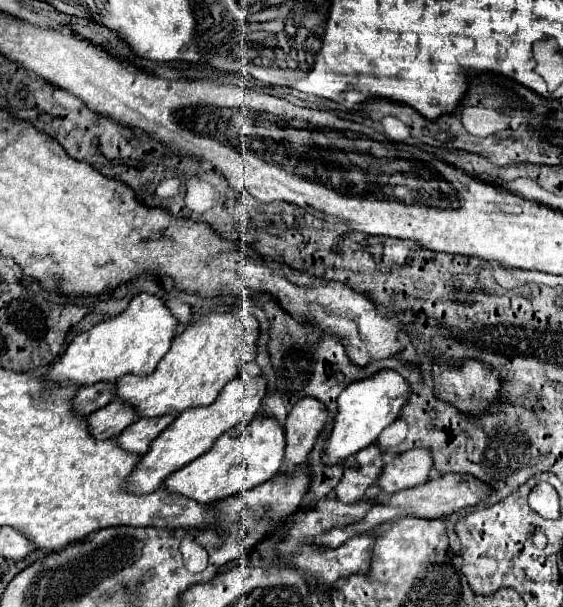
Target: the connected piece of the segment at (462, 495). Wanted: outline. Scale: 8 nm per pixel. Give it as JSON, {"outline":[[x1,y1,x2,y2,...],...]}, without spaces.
{"outline":[[444,474,440,480,428,480,424,486,416,486,410,490,402,490,386,500,380,500,368,514,364,520,360,520,358,524,346,526,346,528,332,528,330,532,318,536,314,542,322,544,322,546,340,546,344,544,352,534,356,532,364,532,364,530,372,530,384,522,396,520,402,514,414,514,414,516,422,516,422,518,440,518,440,516,448,516,456,510,464,510,464,508,474,508,476,504,480,504,482,500,486,500,492,494,492,488,484,482,480,482,480,478,468,478,468,474]]}

